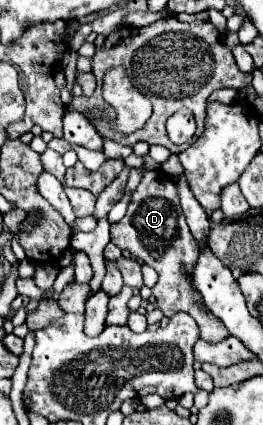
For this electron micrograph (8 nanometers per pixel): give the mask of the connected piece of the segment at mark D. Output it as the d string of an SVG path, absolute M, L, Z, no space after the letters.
M160 170L144 172L140 186L132 194L126 216L112 226L112 242L120 250L128 250L132 256L142 258L158 272L158 282L152 294L162 308L164 316L174 316L178 312L188 312L200 326L200 338L208 342L220 342L230 336L222 320L206 310L206 304L196 288L192 288L192 268L200 256L200 248L190 234L190 228L180 212L180 196L176 196L176 180Z

